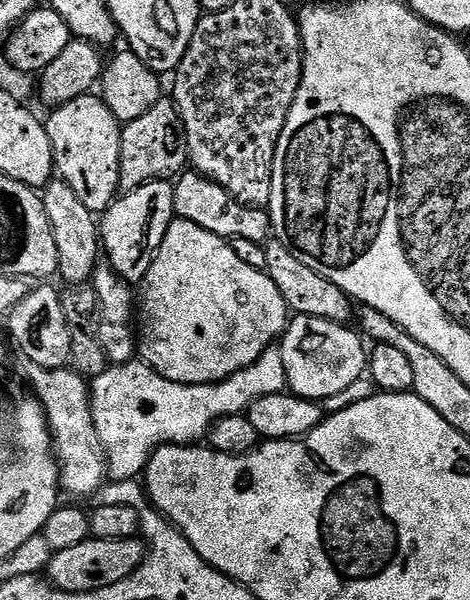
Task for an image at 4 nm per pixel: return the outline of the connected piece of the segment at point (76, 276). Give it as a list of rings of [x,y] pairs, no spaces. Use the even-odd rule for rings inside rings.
[[[60,176],[48,182],[40,191],[40,196],[47,220],[51,224],[51,232],[55,236],[55,248],[59,252],[57,274],[63,281],[69,282],[65,284],[70,287],[84,287],[97,271],[103,254],[98,215],[89,210],[87,204],[75,196],[75,192],[71,192],[71,184],[67,184]]]

